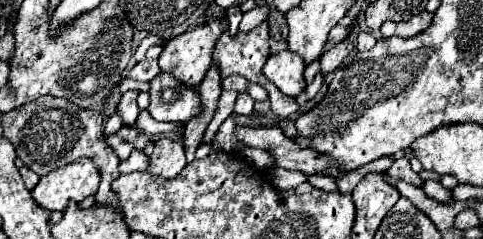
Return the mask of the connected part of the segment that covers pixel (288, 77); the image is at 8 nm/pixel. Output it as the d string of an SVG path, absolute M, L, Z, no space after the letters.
M290 50L272 54L264 64L266 78L274 82L286 96L296 96L306 88L304 70L306 70L306 62L302 60L302 56Z

